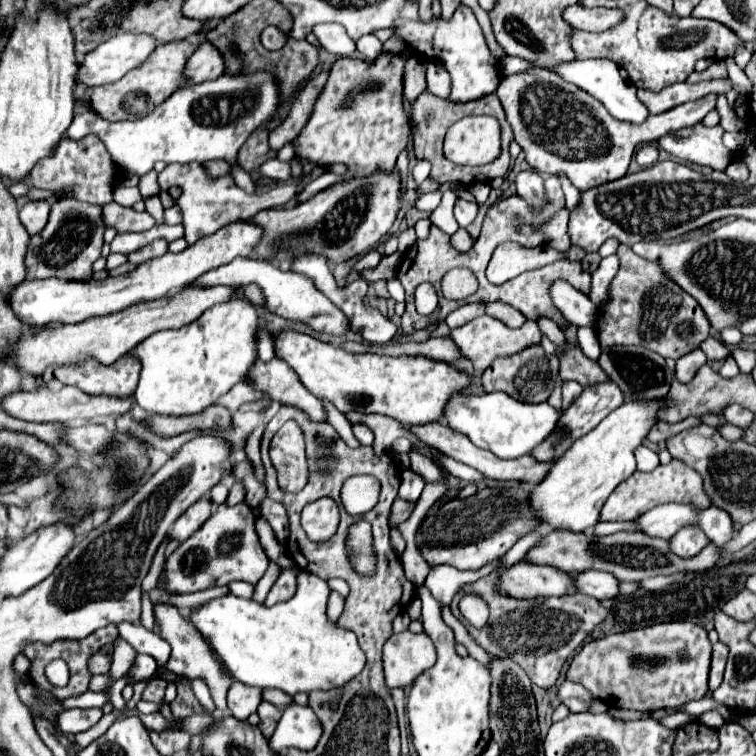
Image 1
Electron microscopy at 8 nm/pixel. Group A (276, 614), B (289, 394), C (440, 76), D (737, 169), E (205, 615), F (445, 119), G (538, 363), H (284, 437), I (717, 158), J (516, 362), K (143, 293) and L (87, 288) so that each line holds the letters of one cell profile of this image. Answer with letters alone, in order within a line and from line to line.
A E
B
C
D
F
G J
H
I
K L

